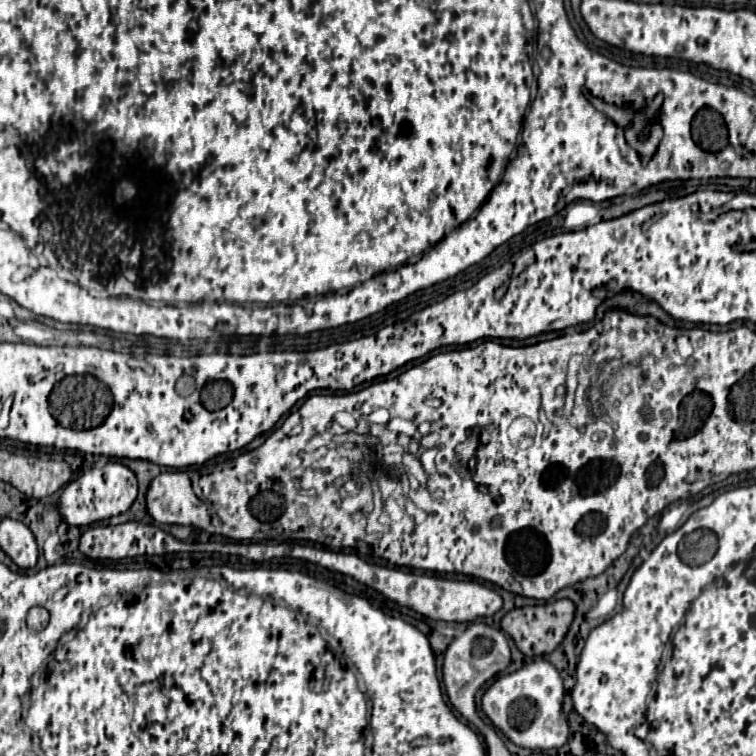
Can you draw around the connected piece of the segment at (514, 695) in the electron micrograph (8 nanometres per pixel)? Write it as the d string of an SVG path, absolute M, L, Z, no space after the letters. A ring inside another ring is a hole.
M535 659L521 669L499 675L483 693L481 709L491 719L491 723L509 737L515 745L525 749L553 749L567 741L567 717L563 715L563 681L557 669L545 661Z

